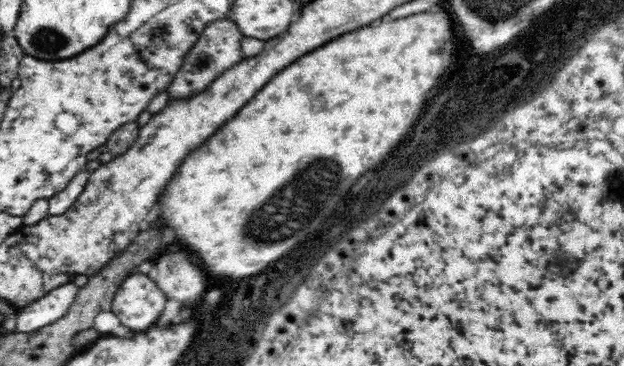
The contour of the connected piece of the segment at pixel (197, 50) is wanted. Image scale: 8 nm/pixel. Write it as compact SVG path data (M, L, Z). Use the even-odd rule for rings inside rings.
M230 17L213 20L200 33L196 44L186 53L183 65L168 86L169 99L183 99L203 91L215 78L225 70L238 64L244 56L242 54L242 38L244 33Z

